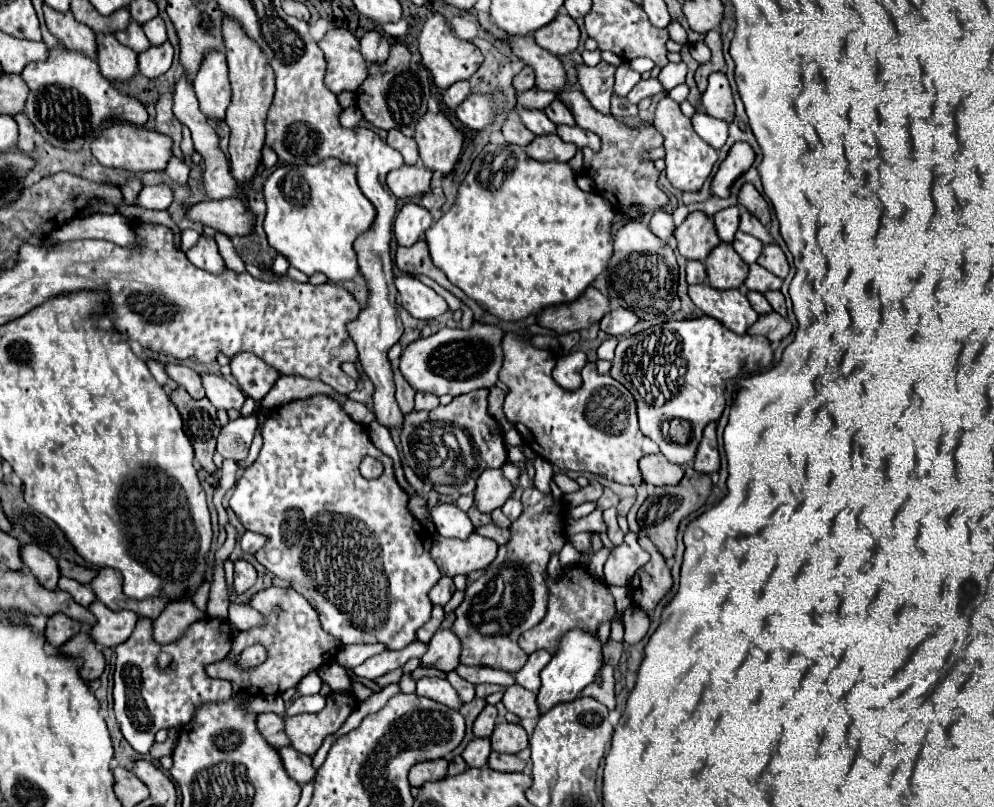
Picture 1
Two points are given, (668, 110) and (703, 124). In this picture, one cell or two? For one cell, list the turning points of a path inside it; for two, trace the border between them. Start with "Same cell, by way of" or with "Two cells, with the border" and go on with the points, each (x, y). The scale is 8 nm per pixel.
Two cells, with the border (691, 118), (694, 130), (698, 133), (698, 136), (701, 136), (704, 142), (707, 142), (717, 151)

